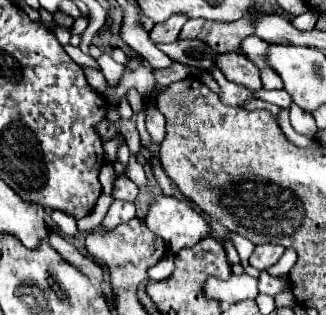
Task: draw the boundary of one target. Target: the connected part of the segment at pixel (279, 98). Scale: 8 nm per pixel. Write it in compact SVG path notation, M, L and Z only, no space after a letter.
M261 89L261 91L253 93L253 95L255 95L257 99L261 99L261 101L275 103L275 105L285 107L285 109L289 109L289 107L293 105L293 99L291 99L291 95L289 95L285 89L281 89L281 91L267 91L267 89Z

